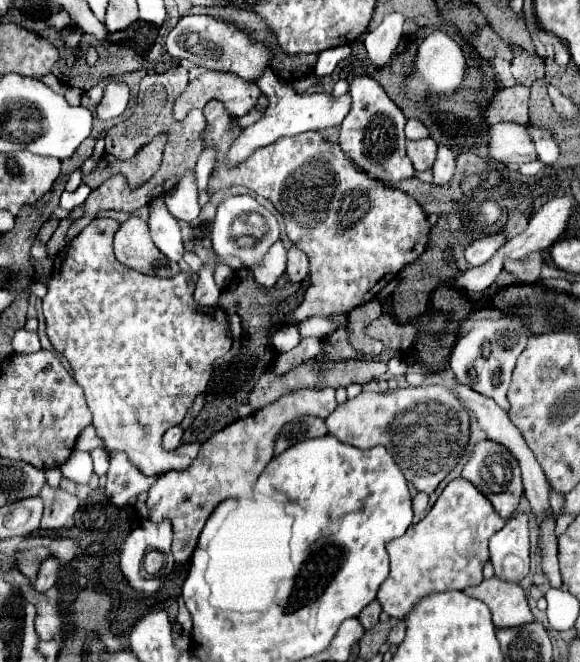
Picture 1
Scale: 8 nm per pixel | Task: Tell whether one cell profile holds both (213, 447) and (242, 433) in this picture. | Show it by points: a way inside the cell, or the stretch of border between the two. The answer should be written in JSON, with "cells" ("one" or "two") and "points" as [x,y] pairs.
{"cells":"one","points":[[227,438]]}

